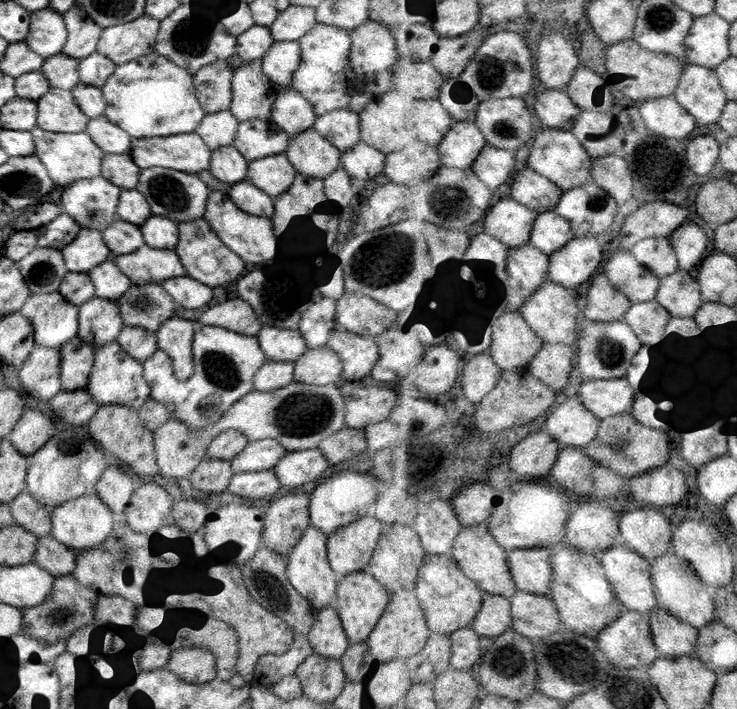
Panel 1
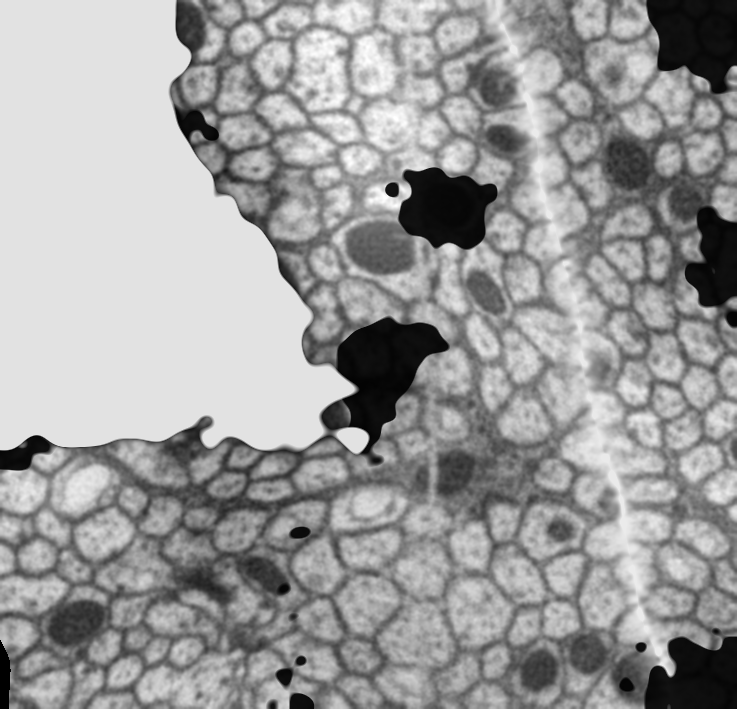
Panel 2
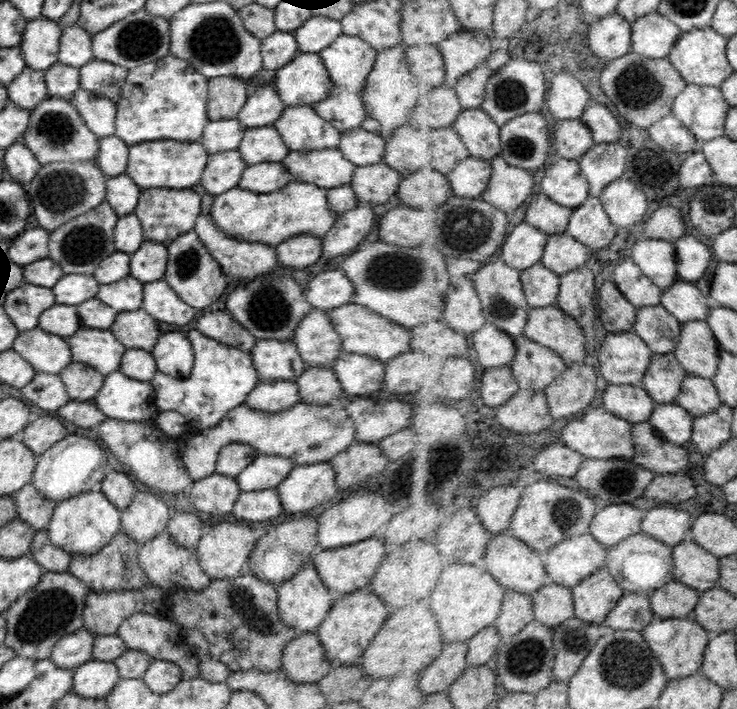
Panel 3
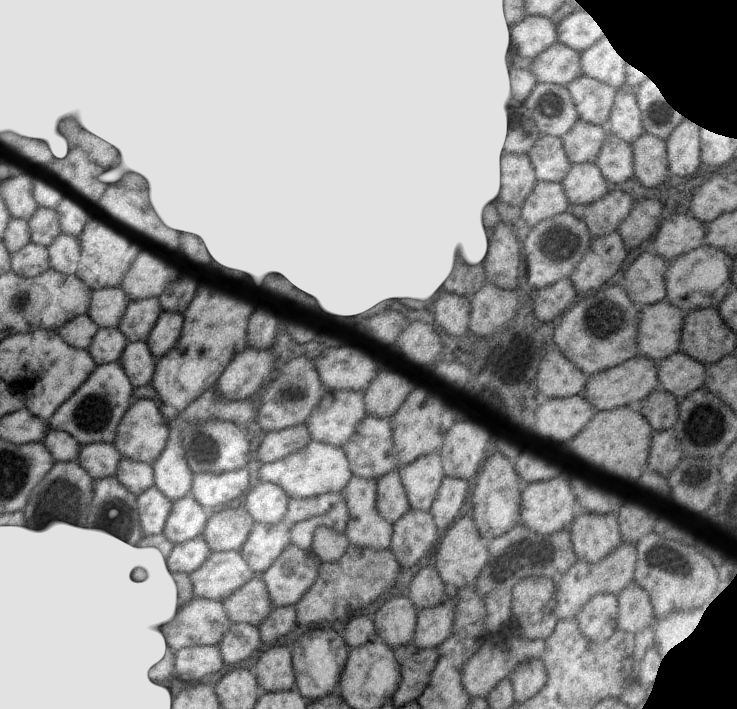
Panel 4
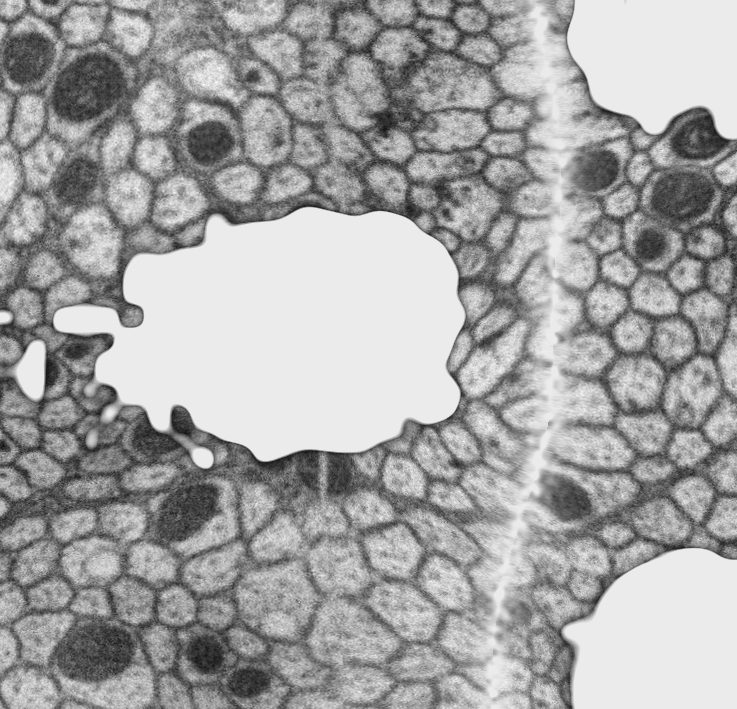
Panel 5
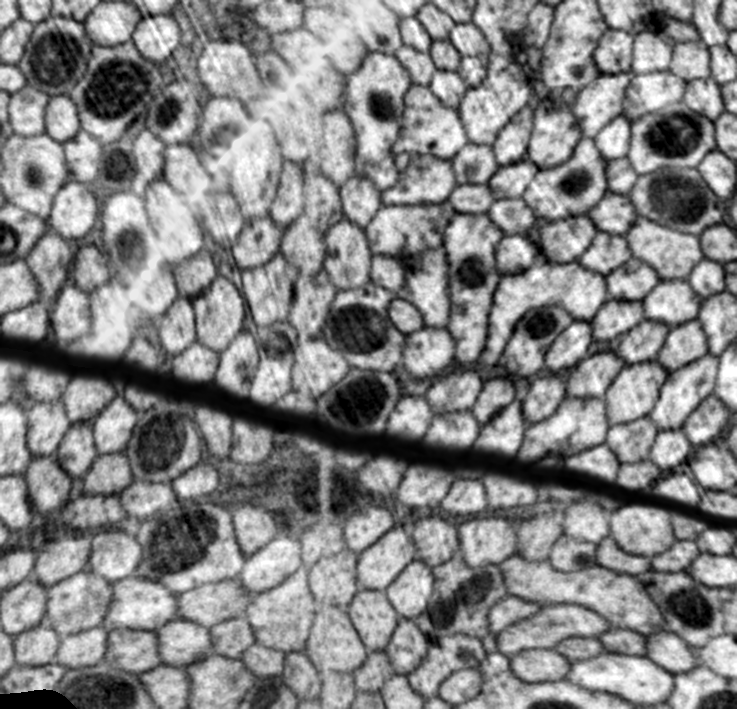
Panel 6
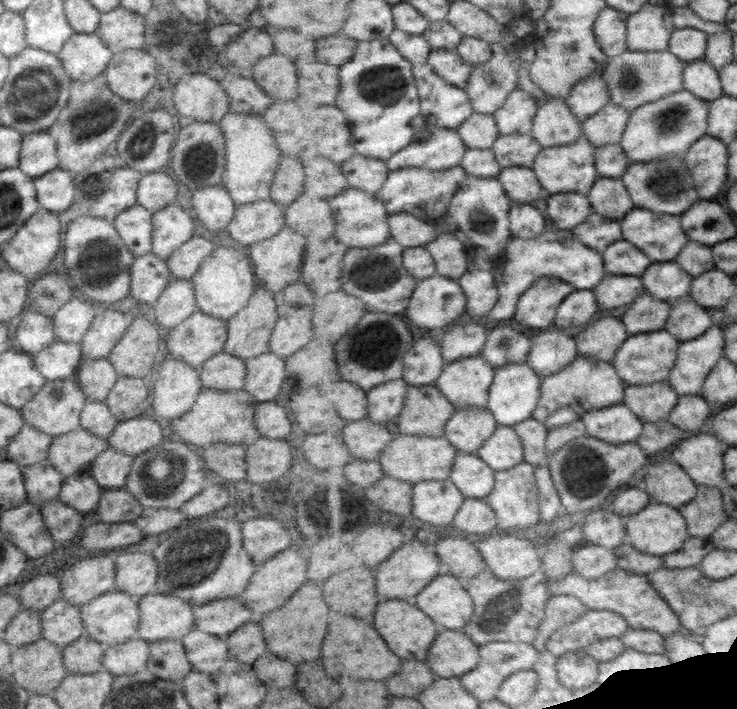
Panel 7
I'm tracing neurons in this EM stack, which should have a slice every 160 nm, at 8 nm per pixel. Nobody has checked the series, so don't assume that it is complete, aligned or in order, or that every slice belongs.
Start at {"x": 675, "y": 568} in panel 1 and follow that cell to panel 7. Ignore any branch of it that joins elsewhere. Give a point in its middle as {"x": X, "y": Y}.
{"x": 59, "y": 622}

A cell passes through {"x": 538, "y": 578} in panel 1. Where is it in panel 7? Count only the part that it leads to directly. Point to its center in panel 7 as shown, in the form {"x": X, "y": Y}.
{"x": 159, "y": 619}

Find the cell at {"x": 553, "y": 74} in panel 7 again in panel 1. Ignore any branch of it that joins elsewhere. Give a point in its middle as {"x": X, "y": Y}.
{"x": 160, "y": 2}

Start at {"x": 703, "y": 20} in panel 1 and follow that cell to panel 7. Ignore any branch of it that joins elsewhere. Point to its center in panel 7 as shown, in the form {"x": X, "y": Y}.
{"x": 34, "y": 91}

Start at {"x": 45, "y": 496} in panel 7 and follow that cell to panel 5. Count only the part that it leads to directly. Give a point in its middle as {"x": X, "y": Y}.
{"x": 22, "y": 431}

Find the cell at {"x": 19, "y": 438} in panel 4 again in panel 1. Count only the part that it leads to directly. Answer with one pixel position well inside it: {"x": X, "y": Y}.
{"x": 89, "y": 99}

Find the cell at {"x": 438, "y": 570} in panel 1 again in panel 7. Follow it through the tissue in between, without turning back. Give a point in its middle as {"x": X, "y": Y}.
{"x": 293, "y": 632}

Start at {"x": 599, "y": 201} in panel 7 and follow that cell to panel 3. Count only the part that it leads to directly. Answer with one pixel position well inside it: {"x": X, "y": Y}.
{"x": 122, "y": 195}

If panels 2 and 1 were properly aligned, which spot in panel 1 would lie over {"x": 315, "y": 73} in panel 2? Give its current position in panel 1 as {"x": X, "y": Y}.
{"x": 320, "y": 78}

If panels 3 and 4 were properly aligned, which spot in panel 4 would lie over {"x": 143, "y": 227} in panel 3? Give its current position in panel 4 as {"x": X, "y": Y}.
{"x": 131, "y": 456}

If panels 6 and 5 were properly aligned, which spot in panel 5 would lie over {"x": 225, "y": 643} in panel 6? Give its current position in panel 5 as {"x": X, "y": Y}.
{"x": 209, "y": 621}

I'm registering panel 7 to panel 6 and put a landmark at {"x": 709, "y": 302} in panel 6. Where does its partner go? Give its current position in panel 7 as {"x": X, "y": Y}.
{"x": 702, "y": 275}

